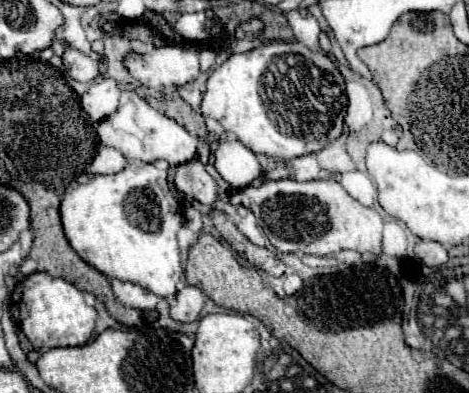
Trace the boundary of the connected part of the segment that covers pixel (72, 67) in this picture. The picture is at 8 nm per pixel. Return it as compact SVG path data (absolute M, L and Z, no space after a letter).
M68 49L64 53L64 67L68 69L70 77L80 81L80 83L90 83L98 77L98 63L94 63L94 59L78 49Z

